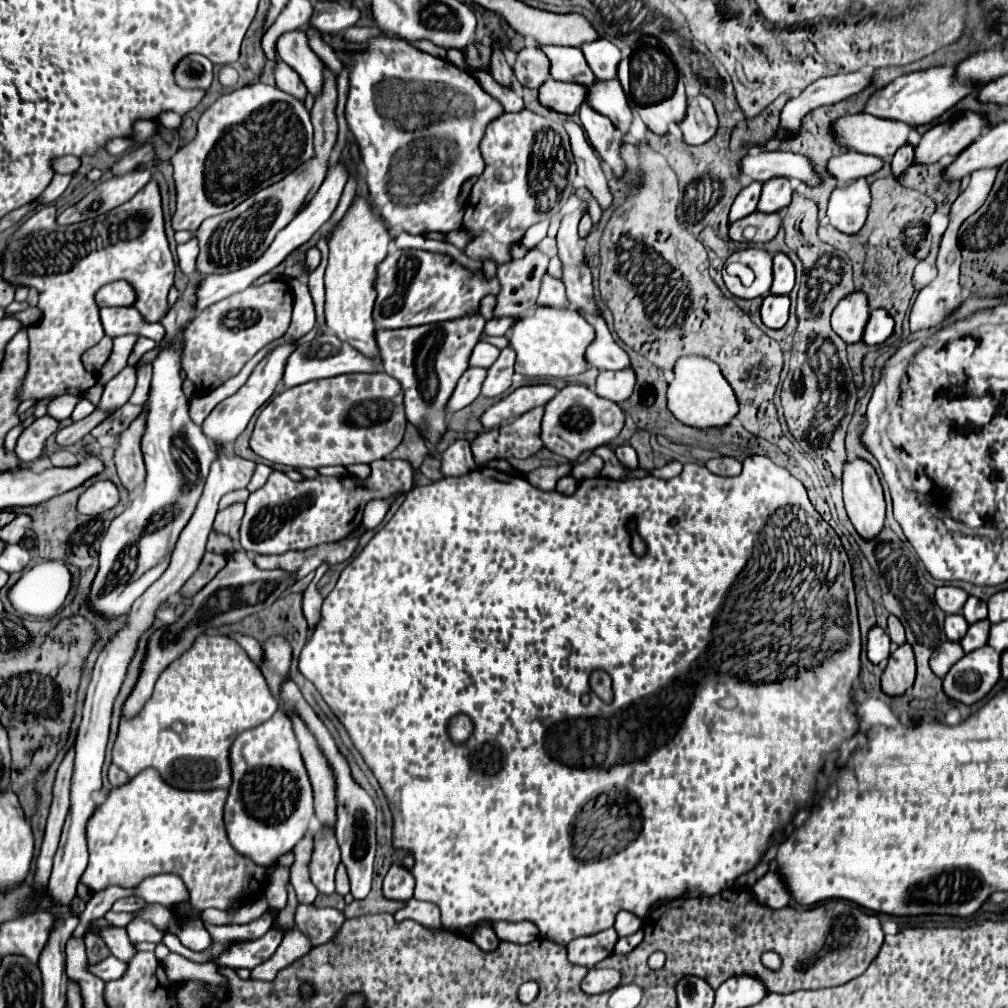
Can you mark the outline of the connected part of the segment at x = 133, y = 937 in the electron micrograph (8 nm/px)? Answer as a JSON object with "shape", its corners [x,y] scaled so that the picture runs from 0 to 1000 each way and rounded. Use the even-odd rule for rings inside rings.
{"shape":[[[133,912],[125,918],[125,924],[127,924],[127,930],[131,936],[139,936],[139,934],[151,934],[151,936],[157,936],[161,932],[161,926],[151,918],[151,916],[145,916],[141,912]]]}

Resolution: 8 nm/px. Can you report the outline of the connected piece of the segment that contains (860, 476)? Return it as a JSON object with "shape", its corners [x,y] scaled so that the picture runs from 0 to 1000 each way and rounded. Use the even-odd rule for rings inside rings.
{"shape":[[[839,453],[837,457],[837,469],[835,469],[835,485],[837,485],[837,499],[841,513],[849,527],[857,535],[865,535],[873,529],[877,523],[877,513],[879,513],[879,499],[877,499],[877,485],[873,479],[873,473],[869,465],[853,453]]]}

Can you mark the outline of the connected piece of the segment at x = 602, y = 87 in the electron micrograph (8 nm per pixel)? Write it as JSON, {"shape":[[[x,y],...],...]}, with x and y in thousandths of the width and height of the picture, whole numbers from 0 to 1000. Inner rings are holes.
{"shape":[[[605,78],[605,80],[593,80],[583,88],[583,102],[595,110],[597,114],[601,114],[611,128],[615,128],[617,132],[623,132],[623,126],[629,118],[622,94],[615,86],[613,78]]]}

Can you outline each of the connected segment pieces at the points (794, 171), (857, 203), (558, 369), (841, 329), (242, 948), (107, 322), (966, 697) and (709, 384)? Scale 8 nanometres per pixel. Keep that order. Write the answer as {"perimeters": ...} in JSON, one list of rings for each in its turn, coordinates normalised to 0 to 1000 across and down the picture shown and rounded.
{"perimeters":[[[[746,150],[746,152],[740,152],[740,154],[734,158],[732,166],[734,166],[734,172],[736,172],[736,174],[744,176],[744,180],[754,180],[754,182],[758,182],[758,180],[762,180],[762,178],[766,178],[766,176],[778,174],[778,176],[782,176],[782,178],[794,178],[794,180],[798,180],[798,182],[802,182],[802,184],[810,184],[810,182],[812,182],[812,174],[806,170],[804,160],[802,160],[798,154],[786,154],[786,152],[782,152],[782,150]]],[[[849,178],[839,186],[829,186],[821,197],[821,217],[831,229],[851,231],[863,205],[863,188],[859,178]]],[[[532,305],[528,313],[514,314],[504,338],[512,348],[512,368],[524,374],[567,374],[581,366],[579,346],[589,336],[589,324],[565,305]]],[[[849,289],[829,303],[825,311],[825,326],[837,336],[839,342],[847,342],[855,338],[861,314],[863,307],[859,301],[859,293]]],[[[268,922],[264,928],[260,928],[254,934],[244,934],[244,936],[234,936],[230,938],[224,945],[220,945],[214,955],[220,959],[244,959],[244,961],[252,961],[254,957],[266,953],[274,939],[280,934],[280,926],[276,926],[274,922]]],[[[103,305],[99,307],[99,316],[105,332],[111,336],[121,332],[139,332],[159,340],[163,334],[163,324],[159,320],[147,320],[135,305]]],[[[972,642],[944,660],[935,674],[937,688],[956,699],[976,693],[992,674],[992,648],[984,642]]],[[[679,352],[669,360],[669,374],[663,380],[661,394],[663,406],[671,412],[671,416],[694,426],[720,422],[732,408],[730,392],[718,376],[714,364],[704,356],[698,356],[698,352]]]]}

